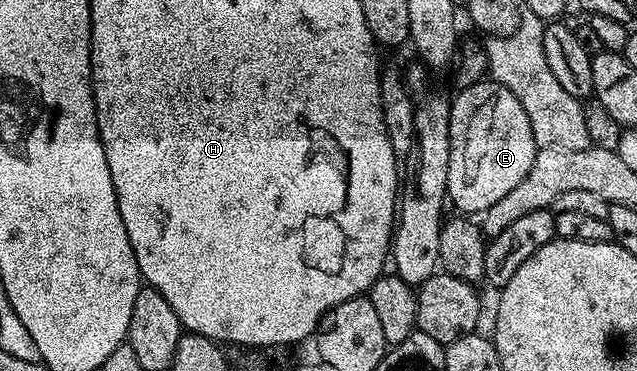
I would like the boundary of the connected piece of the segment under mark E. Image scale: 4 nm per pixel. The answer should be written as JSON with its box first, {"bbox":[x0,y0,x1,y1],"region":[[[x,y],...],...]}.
{"bbox":[447,79,537,215],"region":[[[482,79],[464,86],[466,89],[456,98],[452,98],[449,106],[449,138],[451,139],[451,155],[447,171],[447,194],[454,210],[465,215],[480,215],[491,203],[499,203],[507,191],[514,189],[531,171],[537,154],[535,135],[531,131],[531,119],[527,119],[527,111],[523,111],[523,103],[507,91],[507,87],[492,79]]]}

